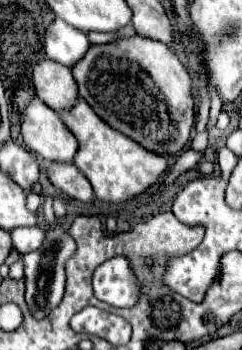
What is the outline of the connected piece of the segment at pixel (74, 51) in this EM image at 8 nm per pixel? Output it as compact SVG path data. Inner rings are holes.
M54 19L44 35L44 51L48 59L54 59L62 65L72 67L78 59L84 57L90 41L84 31L68 25L62 19Z

